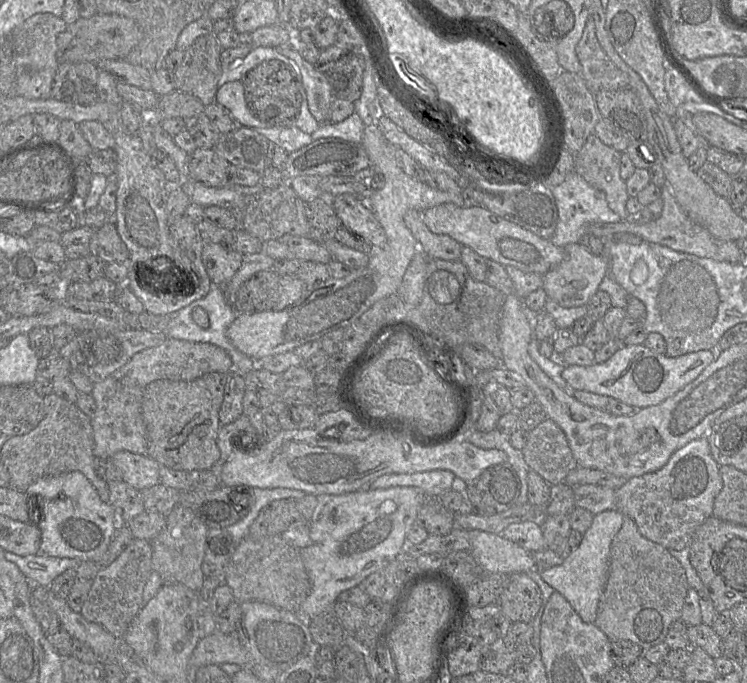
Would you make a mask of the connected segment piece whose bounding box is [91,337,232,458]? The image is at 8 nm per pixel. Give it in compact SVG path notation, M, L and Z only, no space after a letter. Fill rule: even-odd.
M168 337L161 344L146 348L135 353L124 365L108 375L104 380L94 383L91 395L96 404L96 411L91 417L94 436L94 456L111 458L121 450L137 454L147 452L147 433L142 416L142 397L146 386L154 380L182 380L191 381L210 372L227 373L232 369L232 360L229 354L214 344L192 342L188 340Z

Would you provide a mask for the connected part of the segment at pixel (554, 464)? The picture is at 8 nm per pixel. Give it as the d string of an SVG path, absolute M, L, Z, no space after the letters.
M547 417L529 432L528 440L521 451L530 470L534 470L550 486L563 483L568 473L578 467L565 433L553 420Z

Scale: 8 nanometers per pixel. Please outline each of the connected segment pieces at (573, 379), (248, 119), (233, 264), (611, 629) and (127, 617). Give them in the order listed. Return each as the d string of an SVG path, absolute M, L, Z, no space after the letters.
M622 341L622 346L605 362L594 363L594 364L589 365L589 366L568 365L568 366L564 367L564 370L562 371L561 376L571 386L571 388L574 391L587 391L587 392L592 392L592 393L595 393L595 394L600 394L600 395L603 395L603 396L613 397L613 398L623 402L627 405L634 407L635 409L642 409L642 408L646 408L646 407L649 407L649 406L658 405L658 404L662 403L664 400L666 400L667 398L671 397L672 395L674 395L675 393L680 391L687 384L694 381L700 375L700 373L710 363L712 363L714 360L715 360L715 350L700 350L700 351L697 351L697 352L687 353L687 354L684 354L684 355L681 355L681 356L678 356L678 357L669 357L666 354L656 353L655 351L646 347L644 345L644 343L627 346L627 345L624 345L623 341Z
M230 81L220 86L216 91L215 102L233 118L237 125L266 128L266 124L254 117L248 109L241 81Z
M203 242L202 263L212 283L224 286L238 271L243 255L219 242Z
M624 517L609 552L608 578L594 624L610 641L628 640L644 651L664 643L670 627L681 621L690 589L682 565L663 546L646 539L630 517Z
M134 539L112 563L101 567L80 614L87 621L102 626L114 637L123 638L142 607L143 590L152 571L150 542L144 539Z

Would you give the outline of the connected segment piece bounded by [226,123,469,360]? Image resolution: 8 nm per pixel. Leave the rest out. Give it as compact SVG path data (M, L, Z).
M377 123L365 127L361 144L368 154L370 167L382 180L382 187L375 189L367 196L367 205L383 227L387 243L383 247L368 245L366 252L369 256L369 263L366 267L351 270L344 278L330 277L318 285L306 287L303 295L283 310L269 309L237 314L228 326L226 336L237 350L253 360L294 351L303 344L320 340L334 330L345 329L378 300L397 293L407 267L414 255L420 251L416 239L405 225L406 212L408 210L425 211L446 203L457 206L469 203L463 190L462 194L436 190L425 182L417 181L405 174L389 154L389 144Z

